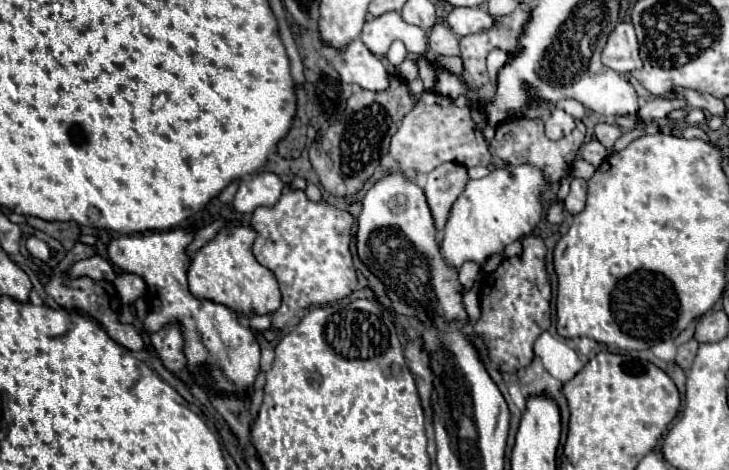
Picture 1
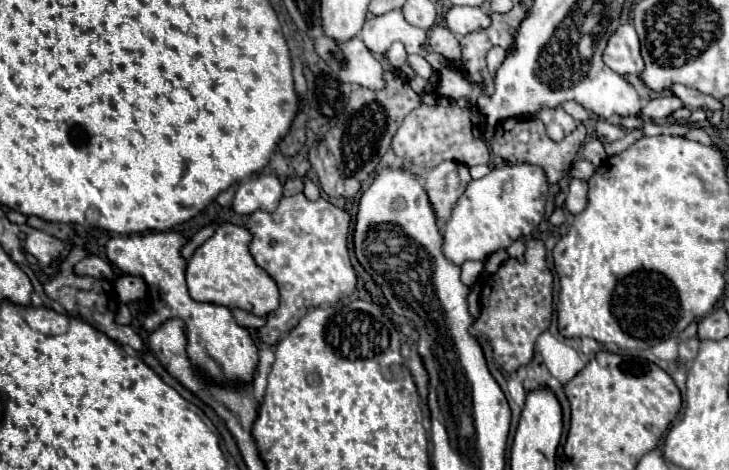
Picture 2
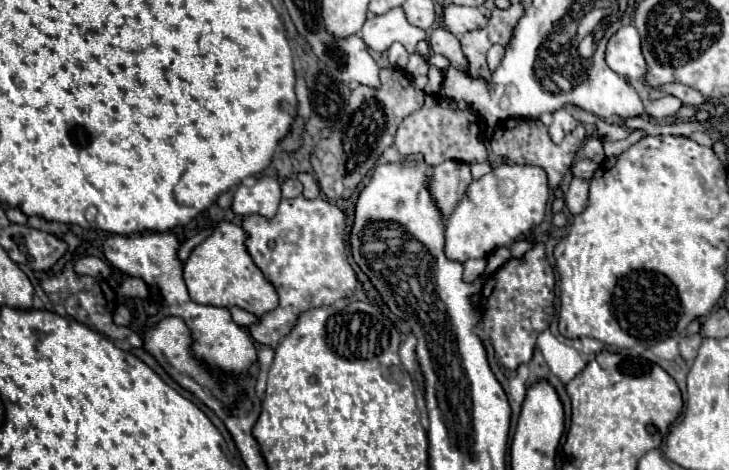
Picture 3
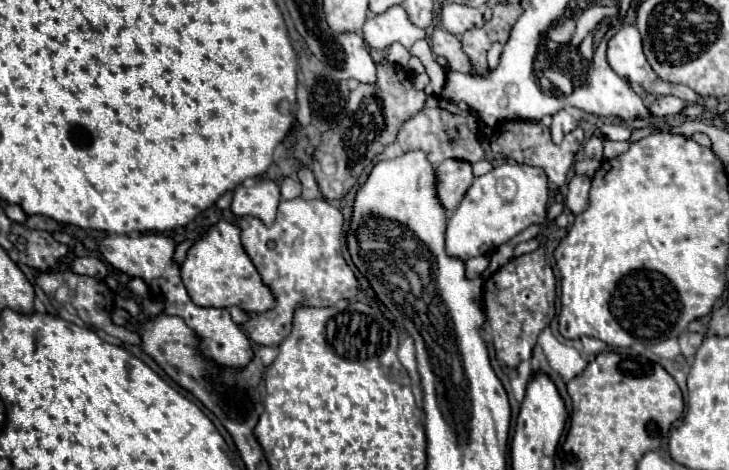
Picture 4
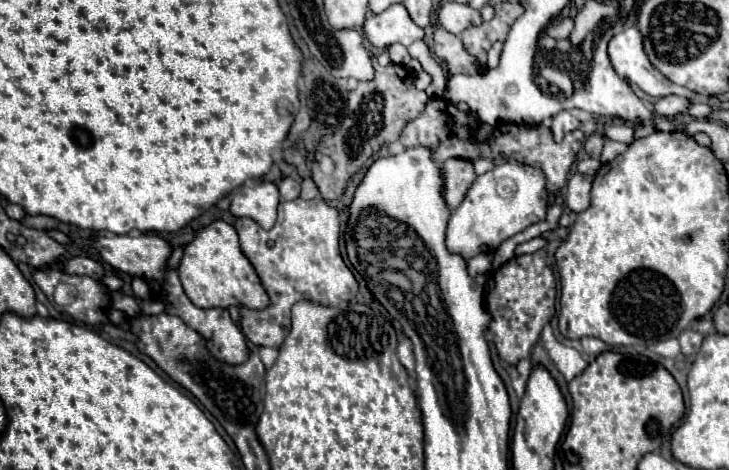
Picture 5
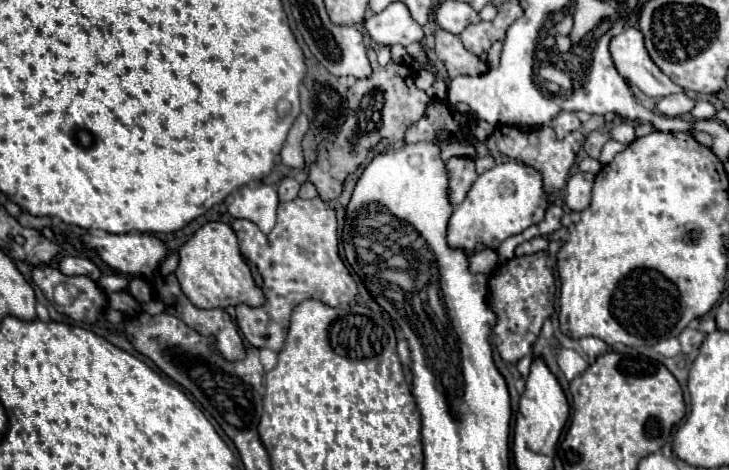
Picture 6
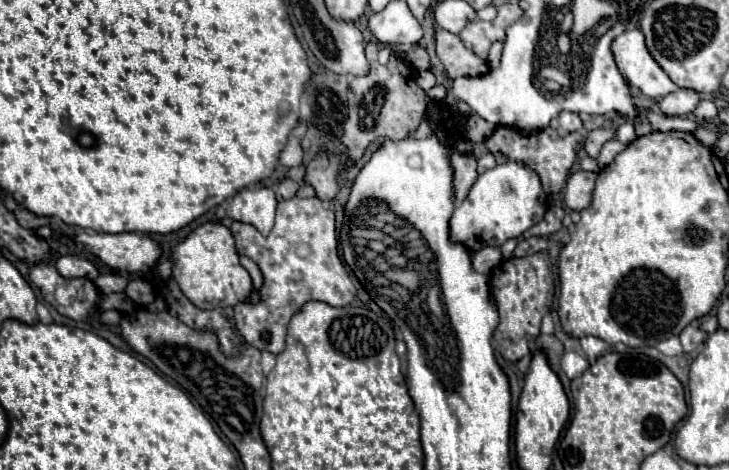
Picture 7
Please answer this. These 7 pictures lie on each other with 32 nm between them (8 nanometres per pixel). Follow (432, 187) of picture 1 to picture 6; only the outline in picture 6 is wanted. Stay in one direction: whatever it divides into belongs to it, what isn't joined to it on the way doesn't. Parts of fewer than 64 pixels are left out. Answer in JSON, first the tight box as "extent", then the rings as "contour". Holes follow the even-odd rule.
{"extent":[448,156,476,206],"contour":[[[454,156],[448,160],[448,172],[450,172],[450,200],[452,200],[452,206],[458,206],[470,186],[474,184],[476,180],[476,168],[474,168],[474,158],[466,158],[466,156]]]}

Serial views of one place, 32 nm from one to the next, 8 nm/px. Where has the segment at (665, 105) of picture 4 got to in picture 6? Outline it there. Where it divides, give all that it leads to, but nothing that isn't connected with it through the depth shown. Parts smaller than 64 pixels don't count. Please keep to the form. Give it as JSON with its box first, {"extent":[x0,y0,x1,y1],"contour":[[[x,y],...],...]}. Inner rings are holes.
{"extent":[656,92,696,116],"contour":[[[678,92],[660,98],[656,108],[664,116],[684,116],[694,108],[694,104],[696,104],[696,96],[690,96],[688,92]]]}

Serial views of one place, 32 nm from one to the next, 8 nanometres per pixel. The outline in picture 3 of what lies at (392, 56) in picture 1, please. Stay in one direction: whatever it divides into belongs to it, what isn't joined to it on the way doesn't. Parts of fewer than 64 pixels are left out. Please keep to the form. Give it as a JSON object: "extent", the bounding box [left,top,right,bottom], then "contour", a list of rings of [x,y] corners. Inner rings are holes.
{"extent":[388,44,408,68],"contour":[[[392,44],[390,48],[388,48],[388,60],[390,60],[390,64],[392,66],[398,66],[398,68],[404,68],[406,64],[408,64],[408,52],[406,52],[406,48],[402,46],[402,44]]]}

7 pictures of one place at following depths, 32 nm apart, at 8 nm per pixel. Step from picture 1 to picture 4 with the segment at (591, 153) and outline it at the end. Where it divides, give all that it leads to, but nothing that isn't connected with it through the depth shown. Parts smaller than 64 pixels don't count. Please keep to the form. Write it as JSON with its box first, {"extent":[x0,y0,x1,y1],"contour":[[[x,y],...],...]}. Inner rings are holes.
{"extent":[584,136,602,160],"contour":[[[600,136],[588,138],[586,144],[584,144],[584,152],[586,152],[586,156],[590,156],[594,160],[600,160],[602,158],[602,138]]]}

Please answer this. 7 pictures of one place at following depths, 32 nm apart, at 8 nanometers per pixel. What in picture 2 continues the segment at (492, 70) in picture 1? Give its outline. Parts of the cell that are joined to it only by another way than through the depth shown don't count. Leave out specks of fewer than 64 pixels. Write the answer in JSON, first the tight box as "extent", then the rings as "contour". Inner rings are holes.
{"extent":[488,46,506,74],"contour":[[[494,46],[490,52],[488,52],[488,70],[494,74],[496,72],[496,68],[504,62],[504,56],[506,56],[506,52],[500,48],[500,46]]]}

